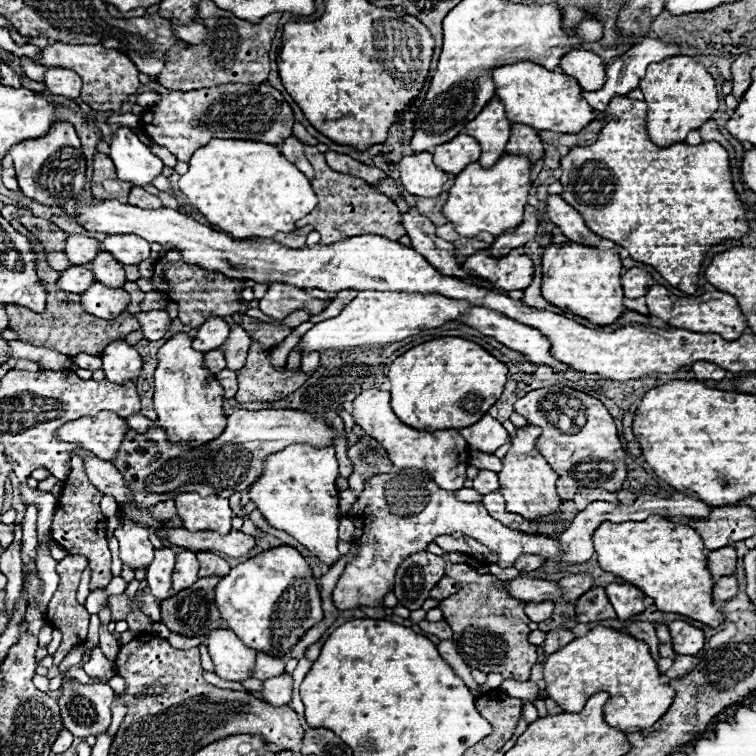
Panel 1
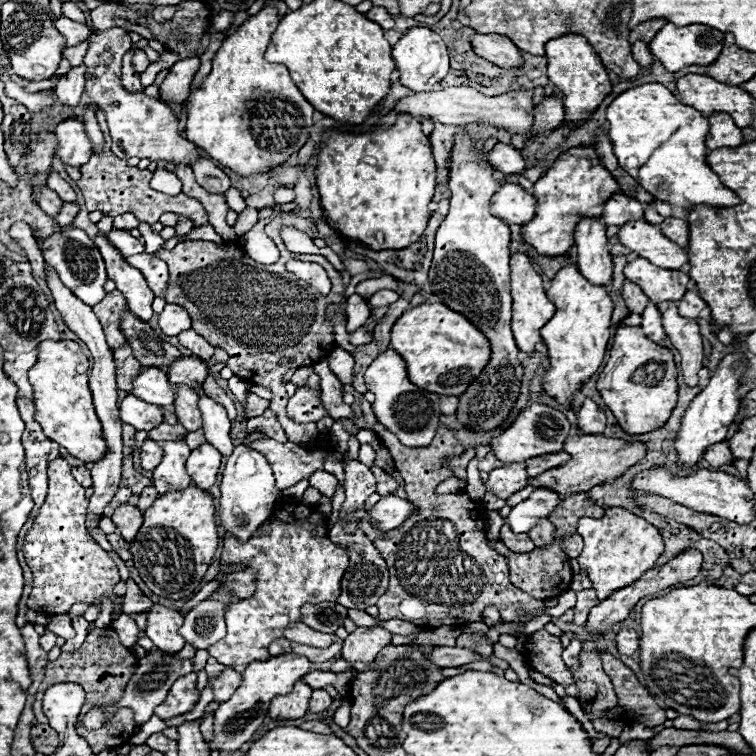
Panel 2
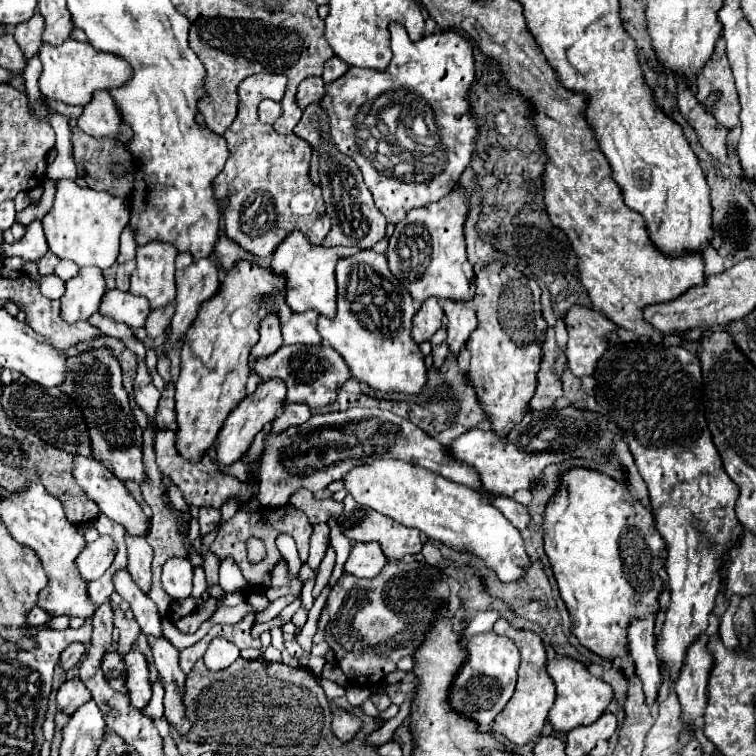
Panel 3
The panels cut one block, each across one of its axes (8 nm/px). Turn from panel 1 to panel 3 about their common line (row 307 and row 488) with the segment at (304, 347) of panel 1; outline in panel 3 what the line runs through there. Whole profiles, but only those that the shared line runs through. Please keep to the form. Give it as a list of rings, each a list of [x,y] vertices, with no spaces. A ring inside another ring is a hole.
[[[378,458],[372,464],[350,470],[344,476],[344,486],[358,504],[374,508],[404,526],[418,528],[428,538],[438,540],[452,550],[476,556],[486,568],[494,570],[502,582],[516,582],[530,568],[530,556],[526,554],[520,532],[506,516],[468,486],[450,482],[416,464],[388,458]]]

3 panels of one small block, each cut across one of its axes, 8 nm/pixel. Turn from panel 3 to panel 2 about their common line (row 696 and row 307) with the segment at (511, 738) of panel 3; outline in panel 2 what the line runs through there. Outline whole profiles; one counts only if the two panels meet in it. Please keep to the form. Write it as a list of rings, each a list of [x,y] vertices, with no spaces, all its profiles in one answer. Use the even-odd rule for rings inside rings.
[[[522,252],[510,254],[510,286],[512,286],[512,302],[514,302],[514,314],[512,314],[512,332],[514,340],[520,348],[520,352],[534,352],[536,342],[540,340],[540,328],[554,316],[554,304],[546,298],[546,292],[542,288],[542,278],[534,270],[530,258]]]

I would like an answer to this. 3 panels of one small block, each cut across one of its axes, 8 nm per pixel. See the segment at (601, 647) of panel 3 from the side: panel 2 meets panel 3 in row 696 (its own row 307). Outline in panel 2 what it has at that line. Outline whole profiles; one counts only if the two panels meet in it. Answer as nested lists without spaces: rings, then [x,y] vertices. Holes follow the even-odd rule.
[[[650,302],[642,312],[642,328],[620,326],[616,330],[614,344],[610,350],[610,360],[600,372],[600,378],[596,382],[600,396],[616,416],[620,428],[628,434],[648,434],[662,428],[676,406],[678,382],[676,382],[674,354],[668,348],[656,344],[664,338],[666,332],[662,328],[660,312]]]

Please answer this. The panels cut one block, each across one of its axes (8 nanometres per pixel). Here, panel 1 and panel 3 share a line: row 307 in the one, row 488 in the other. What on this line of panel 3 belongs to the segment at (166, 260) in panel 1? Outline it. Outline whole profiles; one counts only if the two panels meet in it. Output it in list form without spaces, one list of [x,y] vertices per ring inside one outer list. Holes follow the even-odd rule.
[[[172,430],[158,432],[154,450],[156,450],[156,464],[158,464],[160,472],[164,476],[168,476],[180,488],[180,492],[184,494],[184,500],[190,500],[190,504],[194,504],[194,506],[210,506],[210,508],[218,510],[230,498],[236,498],[236,500],[250,500],[252,498],[252,490],[244,482],[240,482],[238,478],[224,474],[208,454],[204,454],[196,462],[182,458],[176,450],[176,434]]]

